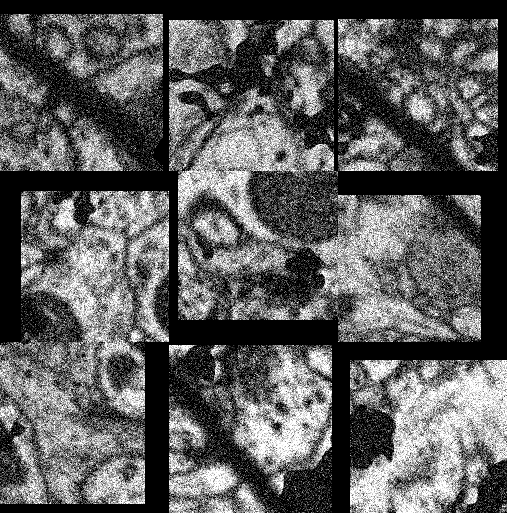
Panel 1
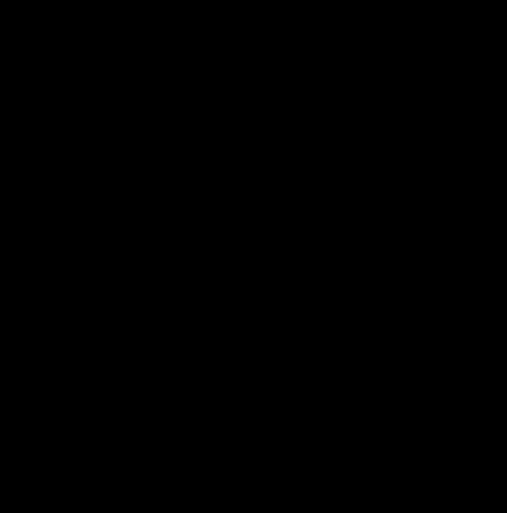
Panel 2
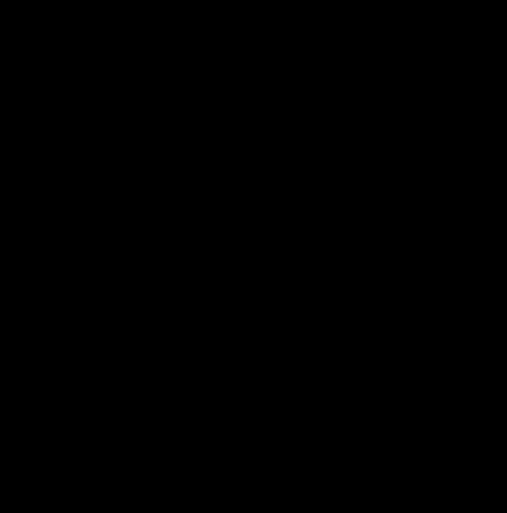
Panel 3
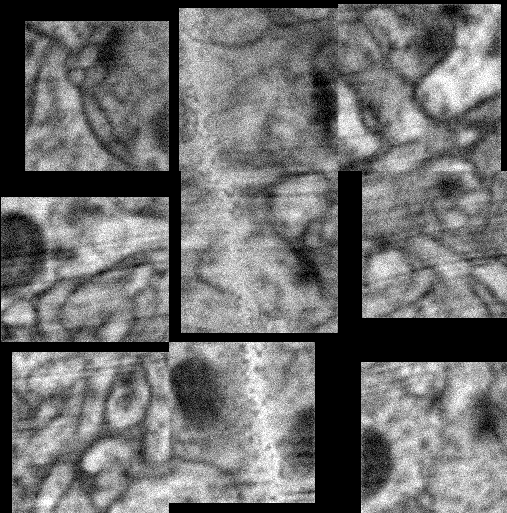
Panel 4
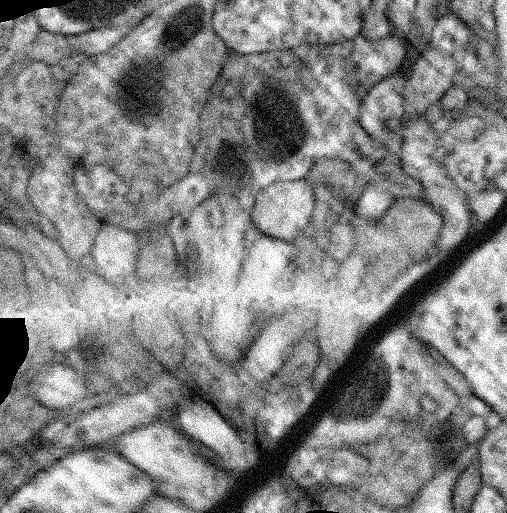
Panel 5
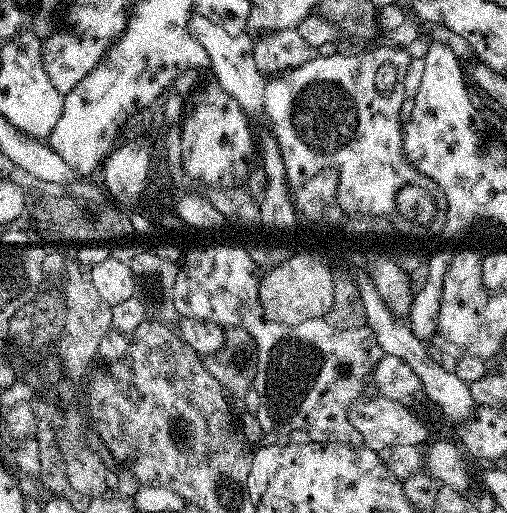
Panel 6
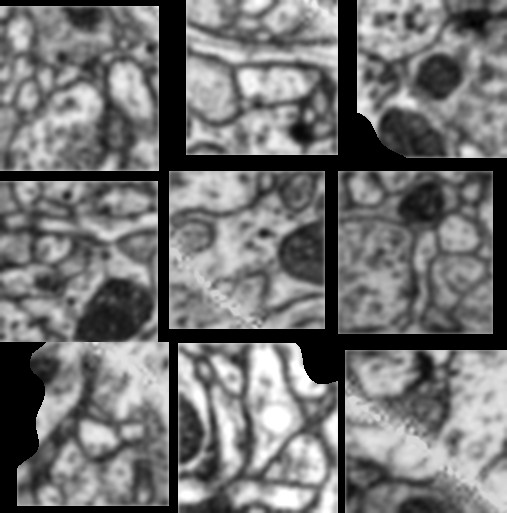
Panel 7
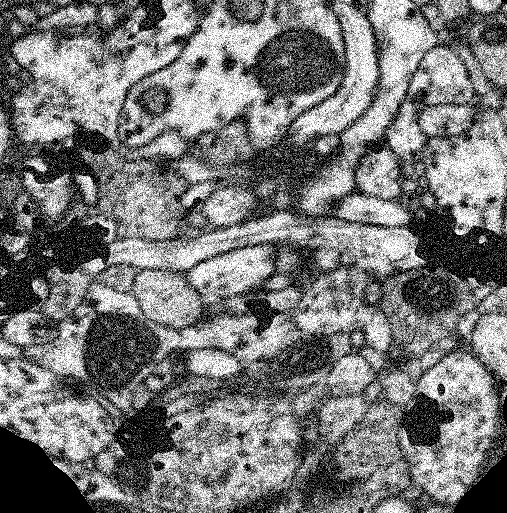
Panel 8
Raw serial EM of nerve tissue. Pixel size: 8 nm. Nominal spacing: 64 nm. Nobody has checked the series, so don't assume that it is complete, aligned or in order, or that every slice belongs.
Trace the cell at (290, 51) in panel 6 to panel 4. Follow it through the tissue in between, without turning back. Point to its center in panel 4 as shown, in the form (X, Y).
(236, 26)

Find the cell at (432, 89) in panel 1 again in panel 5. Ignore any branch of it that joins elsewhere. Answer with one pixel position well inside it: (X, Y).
(267, 262)

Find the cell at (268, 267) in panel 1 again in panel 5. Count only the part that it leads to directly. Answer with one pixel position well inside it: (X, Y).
(406, 231)

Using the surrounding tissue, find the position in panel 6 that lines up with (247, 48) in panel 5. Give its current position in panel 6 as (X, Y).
(266, 452)

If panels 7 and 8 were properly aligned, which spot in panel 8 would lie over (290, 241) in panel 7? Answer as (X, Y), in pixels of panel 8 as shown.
(259, 58)

